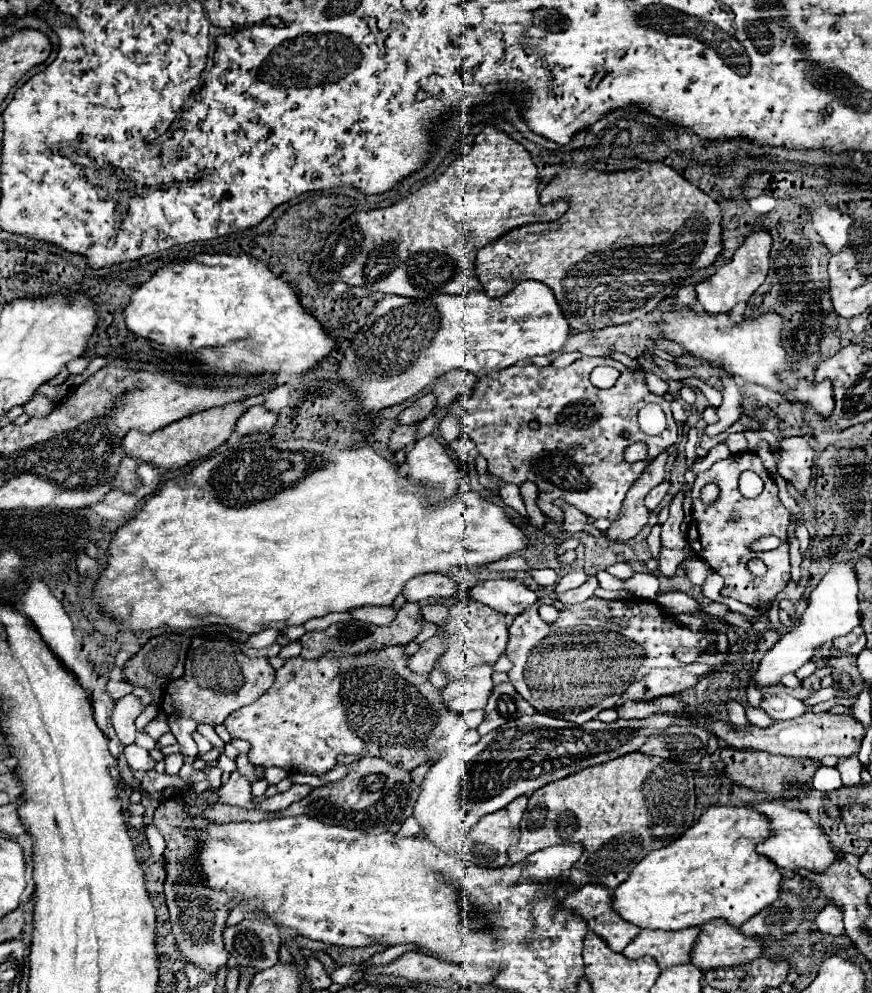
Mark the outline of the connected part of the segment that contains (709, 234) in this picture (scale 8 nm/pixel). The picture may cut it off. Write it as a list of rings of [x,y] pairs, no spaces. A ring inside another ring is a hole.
[[[639,161],[633,169],[611,173],[591,169],[585,173],[575,173],[575,169],[561,171],[541,191],[541,199],[543,203],[551,203],[563,197],[569,197],[571,201],[561,219],[521,225],[477,253],[475,273],[491,297],[507,293],[513,289],[515,281],[537,279],[553,289],[555,299],[573,329],[603,329],[609,325],[631,323],[653,311],[655,305],[671,295],[683,281],[699,279],[703,269],[709,267],[723,249],[719,203],[661,161]],[[637,247],[659,249],[651,251],[659,255],[643,255],[645,251],[637,251]]]

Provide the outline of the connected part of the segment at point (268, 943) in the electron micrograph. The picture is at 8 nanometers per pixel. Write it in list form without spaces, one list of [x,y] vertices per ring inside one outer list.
[[[249,917],[239,925],[225,927],[225,949],[237,961],[239,967],[253,967],[257,971],[271,967],[279,961],[277,951],[281,947],[279,927],[265,917]]]

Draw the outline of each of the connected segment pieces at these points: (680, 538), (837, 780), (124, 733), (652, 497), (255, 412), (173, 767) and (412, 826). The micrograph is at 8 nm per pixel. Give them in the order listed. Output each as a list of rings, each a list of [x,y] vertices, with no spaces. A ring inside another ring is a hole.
[[[683,483],[681,491],[675,495],[675,499],[673,499],[673,503],[669,507],[669,517],[661,527],[661,543],[665,547],[683,549],[689,545],[686,534],[681,533],[680,529],[683,517],[685,517],[685,511],[683,511],[685,491],[687,491],[687,483]]]
[[[819,765],[813,773],[813,781],[811,785],[823,793],[831,793],[835,789],[841,787],[841,777],[839,777],[839,771],[835,767],[825,767],[825,765]]]
[[[131,693],[127,697],[121,697],[115,703],[115,709],[113,709],[113,717],[111,719],[113,719],[115,733],[117,733],[117,737],[121,739],[123,745],[135,743],[135,737],[137,737],[135,719],[139,717],[141,711],[143,711],[141,701],[135,695],[131,695]]]
[[[663,481],[663,483],[659,483],[657,487],[653,487],[651,493],[645,497],[647,509],[649,509],[649,511],[655,511],[655,509],[659,507],[659,503],[663,501],[663,497],[667,495],[667,491],[669,491],[669,481]]]
[[[263,403],[247,409],[241,419],[237,421],[235,431],[241,435],[249,435],[249,433],[261,433],[261,431],[269,431],[273,425],[277,423],[277,413],[269,411]]]
[[[177,753],[177,755],[167,755],[165,757],[165,771],[169,773],[169,775],[175,775],[175,773],[179,773],[179,769],[181,769],[181,765],[183,765],[185,761],[183,761],[183,755],[181,753]]]
[[[409,817],[409,819],[403,821],[399,833],[401,833],[401,835],[419,835],[419,833],[421,833],[421,825],[417,823],[415,817]]]

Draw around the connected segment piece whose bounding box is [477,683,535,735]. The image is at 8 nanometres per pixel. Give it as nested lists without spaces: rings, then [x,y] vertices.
[[[503,683],[493,689],[485,707],[485,719],[477,731],[485,735],[509,721],[515,721],[519,715],[533,715],[533,713],[535,709],[523,697],[519,697],[515,687],[511,683]]]

